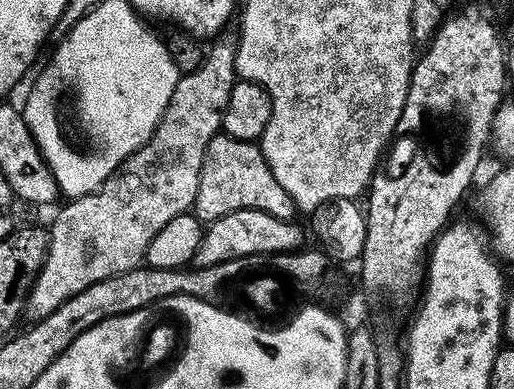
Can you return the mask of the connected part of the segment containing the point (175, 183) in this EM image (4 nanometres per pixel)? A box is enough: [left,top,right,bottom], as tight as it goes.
[25,30,239,322]

